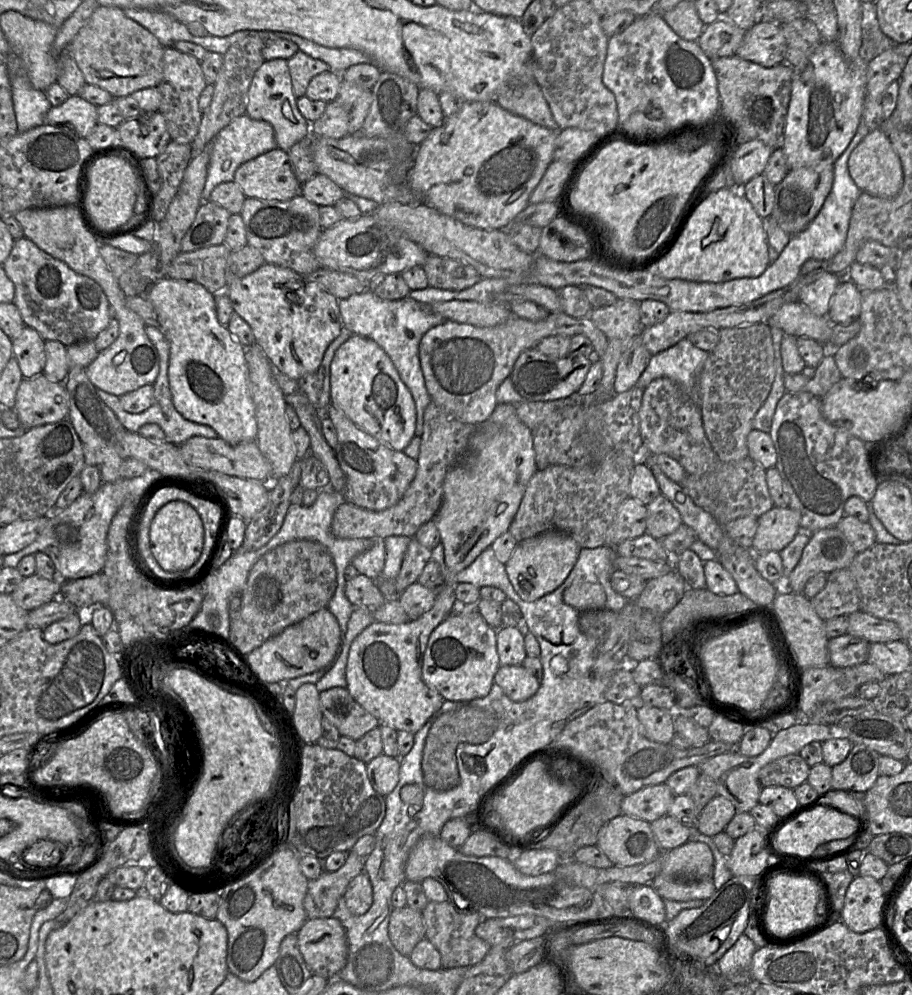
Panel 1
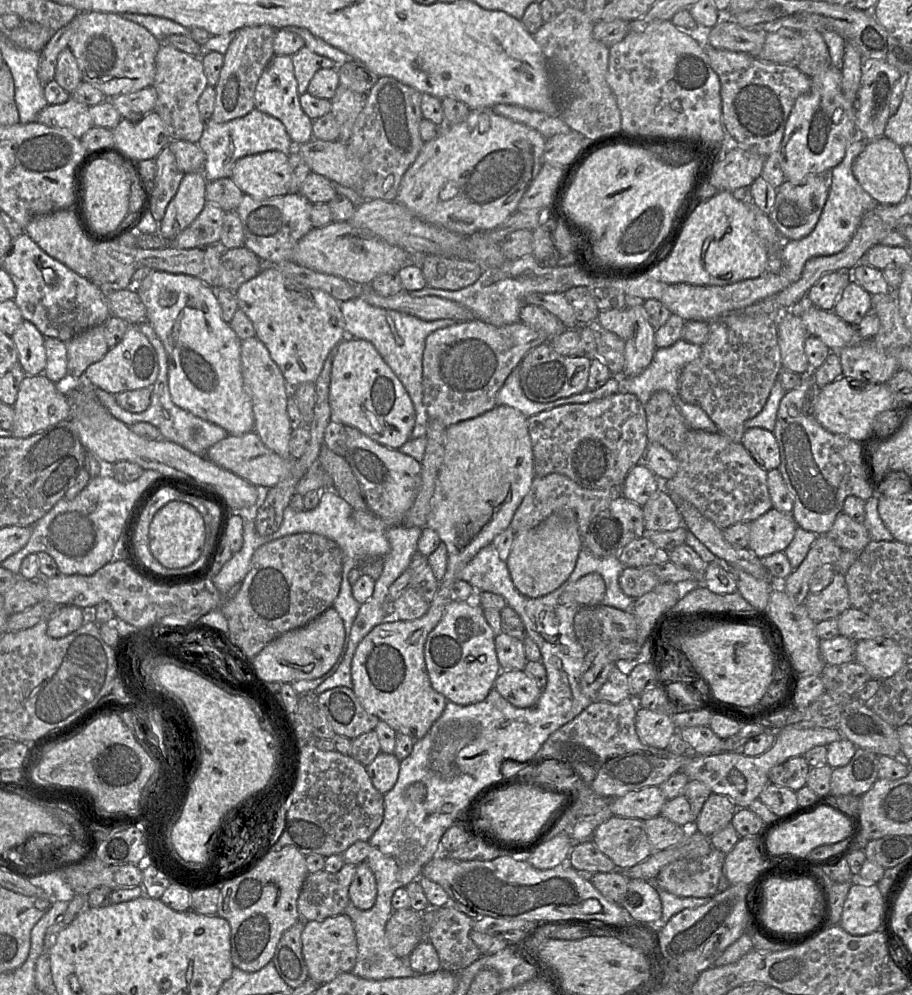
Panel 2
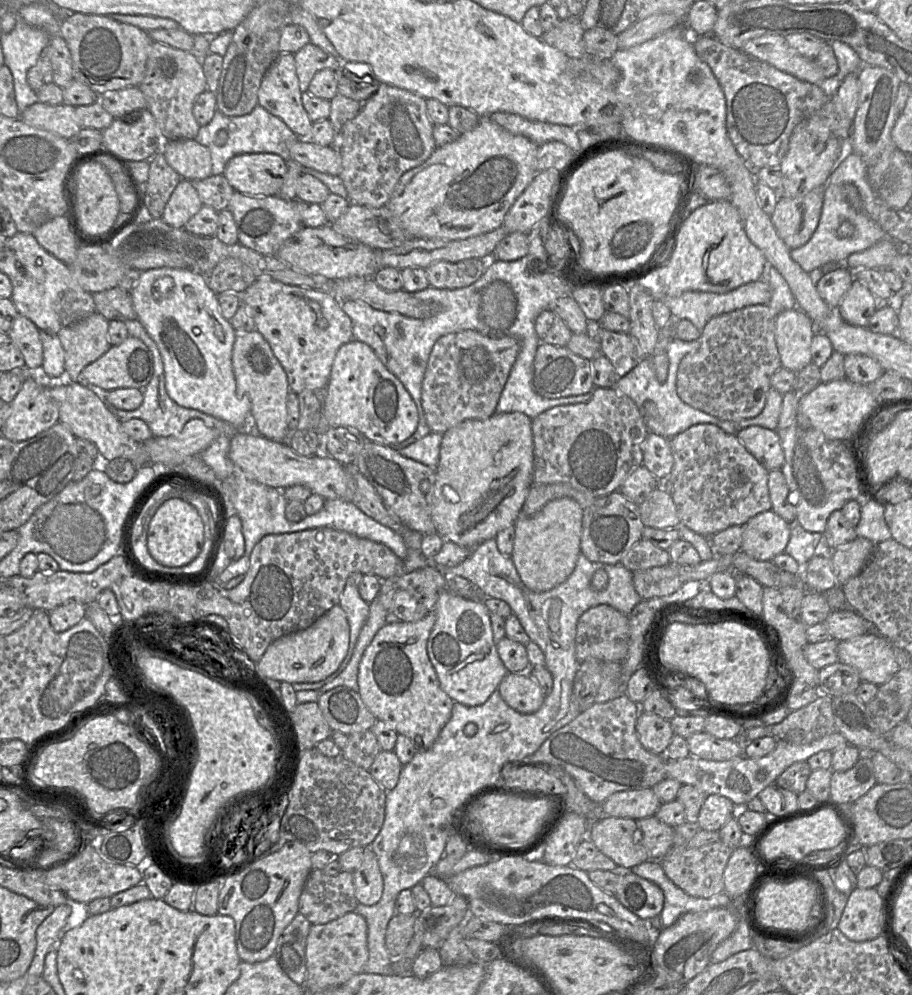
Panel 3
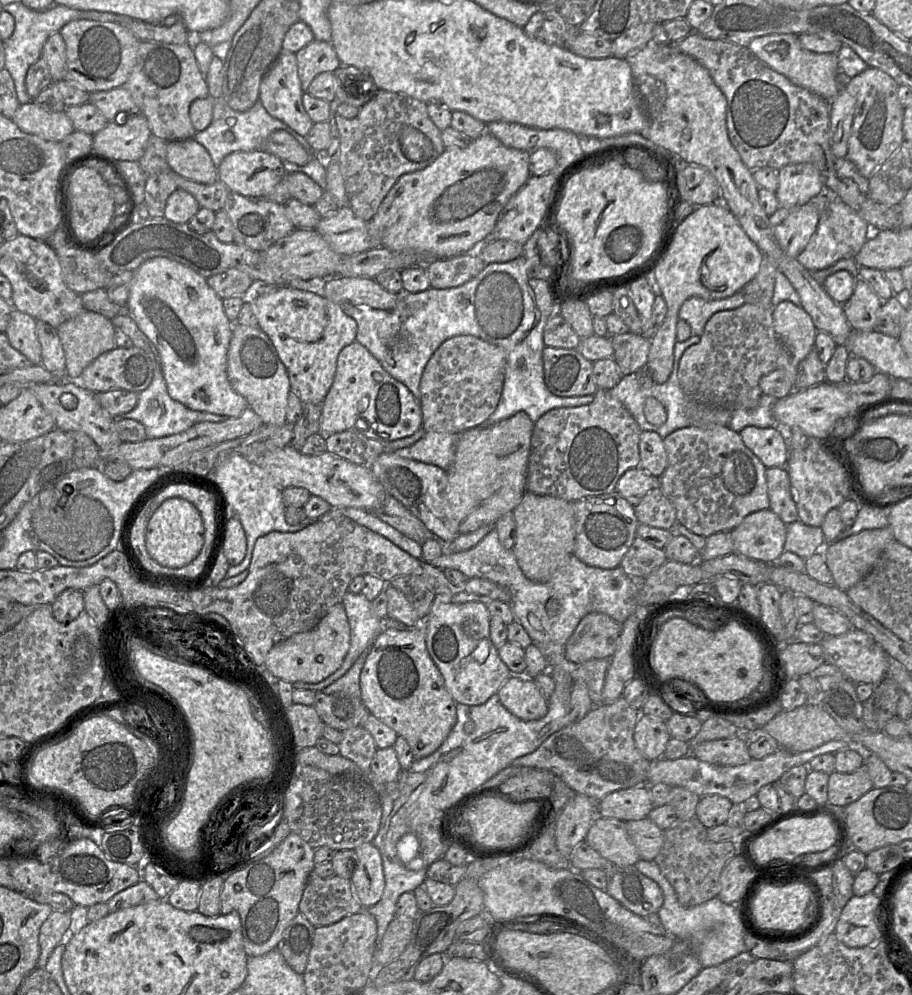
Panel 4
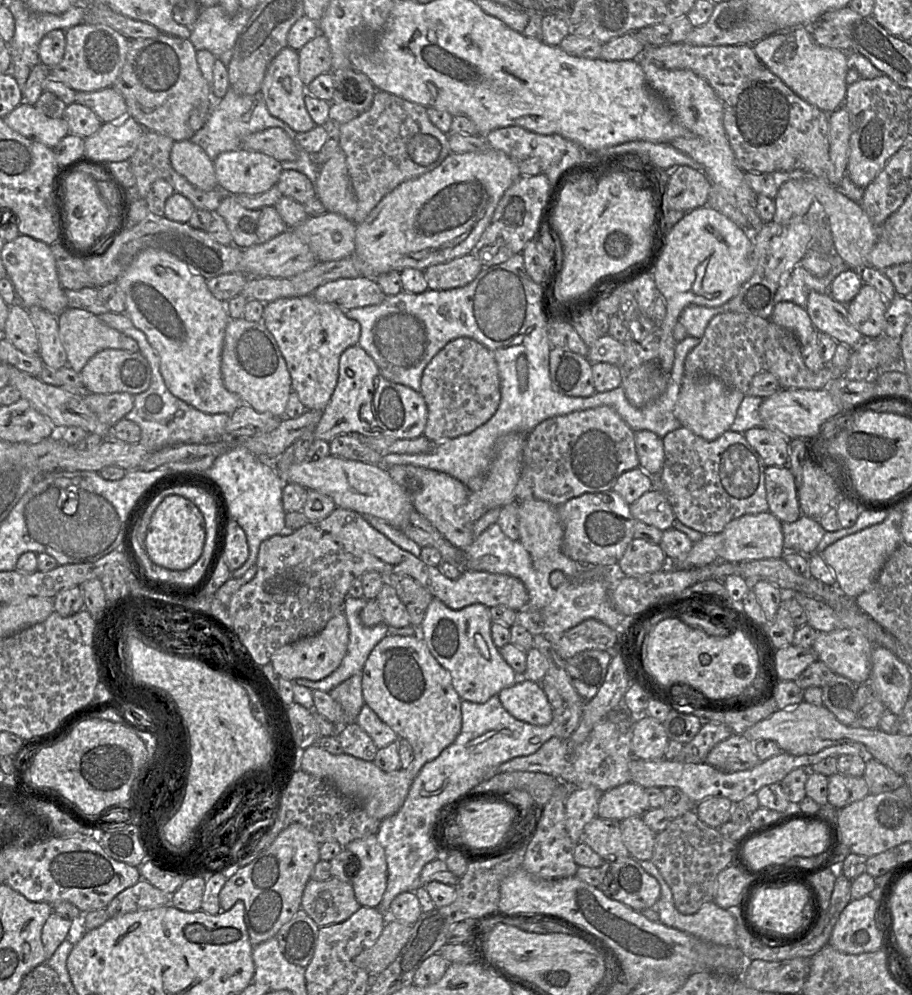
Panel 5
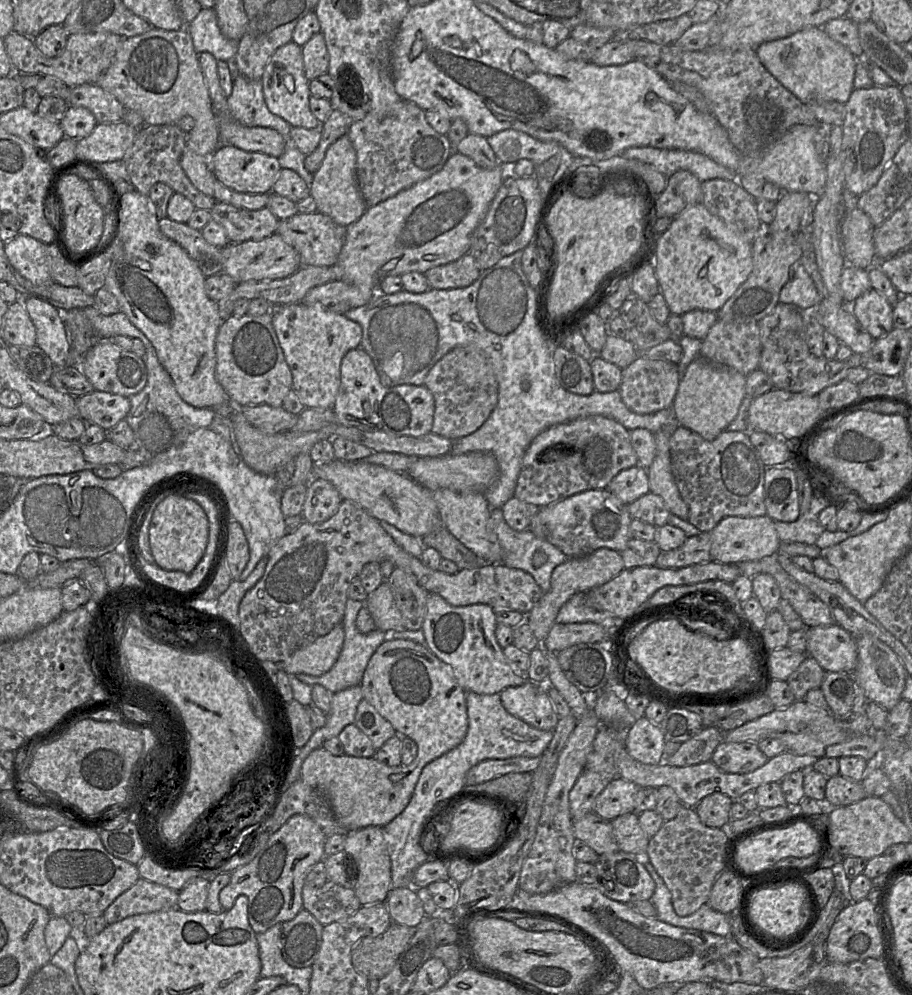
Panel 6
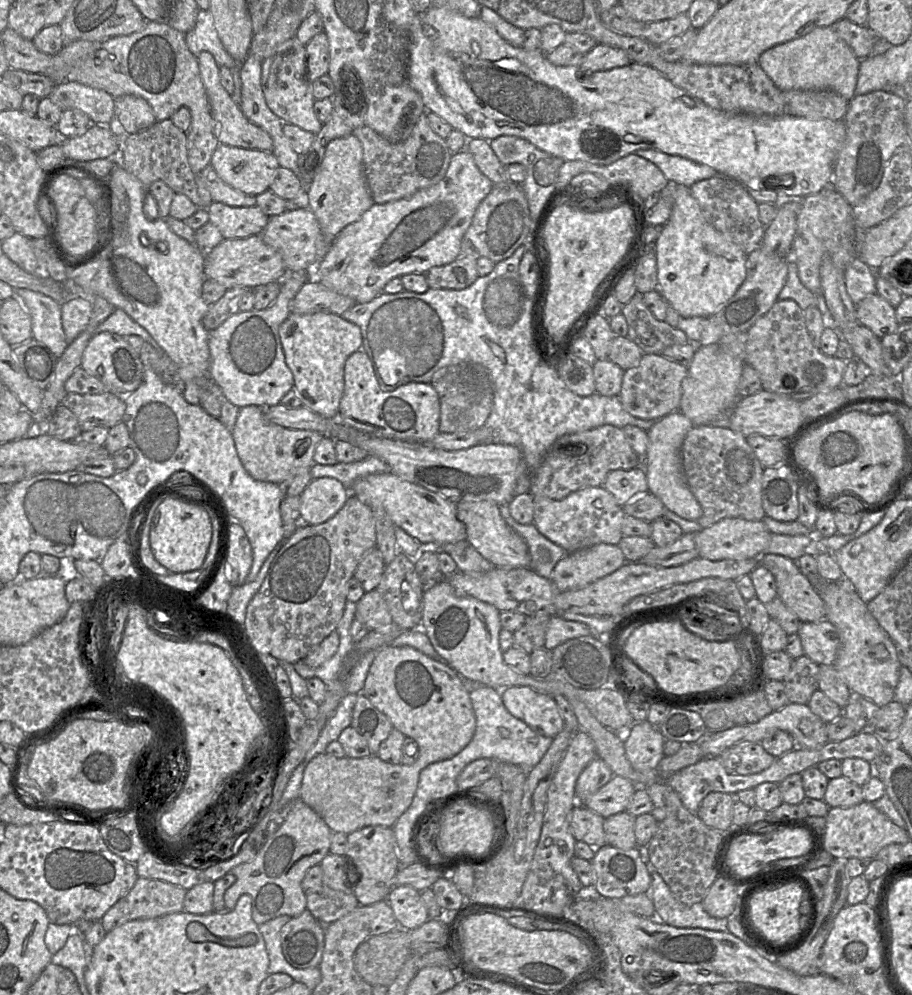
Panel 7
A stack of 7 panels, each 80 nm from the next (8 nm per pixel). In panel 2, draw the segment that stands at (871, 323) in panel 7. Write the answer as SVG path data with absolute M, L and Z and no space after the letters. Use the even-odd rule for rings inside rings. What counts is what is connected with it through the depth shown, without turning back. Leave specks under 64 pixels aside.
M851 280L843 289L833 312L845 322L857 325L871 309L871 294L859 283Z

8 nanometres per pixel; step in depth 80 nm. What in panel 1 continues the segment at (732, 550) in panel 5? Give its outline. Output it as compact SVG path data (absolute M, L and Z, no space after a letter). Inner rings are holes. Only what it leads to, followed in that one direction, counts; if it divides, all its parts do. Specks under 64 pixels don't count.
M777 507L758 518L751 550L754 554L780 552L801 531L800 514L791 507Z

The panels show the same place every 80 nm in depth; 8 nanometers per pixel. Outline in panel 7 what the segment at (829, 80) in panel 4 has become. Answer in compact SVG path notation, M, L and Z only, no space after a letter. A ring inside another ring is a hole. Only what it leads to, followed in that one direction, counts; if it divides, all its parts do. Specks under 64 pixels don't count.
M816 27L806 35L765 50L758 64L782 91L830 90L847 100L855 96L860 60L834 27Z

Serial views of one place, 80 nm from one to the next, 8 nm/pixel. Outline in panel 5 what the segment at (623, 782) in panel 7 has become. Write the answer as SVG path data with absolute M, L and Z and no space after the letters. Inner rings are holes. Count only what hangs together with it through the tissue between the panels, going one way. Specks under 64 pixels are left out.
M630 781L602 793L597 816L622 821L632 816L642 816L649 809L652 808L648 808L645 788Z

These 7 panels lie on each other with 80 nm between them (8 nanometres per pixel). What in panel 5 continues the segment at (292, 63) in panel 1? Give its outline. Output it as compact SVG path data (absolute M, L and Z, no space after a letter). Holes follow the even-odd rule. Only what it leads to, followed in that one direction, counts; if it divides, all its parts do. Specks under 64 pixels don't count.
M318 33L299 51L299 77L307 87L317 76L332 73L332 54L327 38Z

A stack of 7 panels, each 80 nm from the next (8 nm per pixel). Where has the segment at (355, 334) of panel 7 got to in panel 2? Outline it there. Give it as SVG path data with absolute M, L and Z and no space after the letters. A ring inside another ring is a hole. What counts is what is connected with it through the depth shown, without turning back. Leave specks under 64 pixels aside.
M264 266L252 279L243 283L235 295L238 308L251 320L255 336L266 346L272 360L281 370L290 389L299 384L315 383L322 371L328 355L345 339L345 322L340 310L340 302L327 292L308 287L294 279L287 278L279 269Z

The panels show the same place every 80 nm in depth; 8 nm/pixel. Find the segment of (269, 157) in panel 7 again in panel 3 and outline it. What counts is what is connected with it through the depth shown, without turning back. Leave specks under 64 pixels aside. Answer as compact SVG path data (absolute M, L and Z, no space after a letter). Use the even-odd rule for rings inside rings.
M274 153L239 154L228 161L223 175L242 194L277 196L285 180L287 161Z

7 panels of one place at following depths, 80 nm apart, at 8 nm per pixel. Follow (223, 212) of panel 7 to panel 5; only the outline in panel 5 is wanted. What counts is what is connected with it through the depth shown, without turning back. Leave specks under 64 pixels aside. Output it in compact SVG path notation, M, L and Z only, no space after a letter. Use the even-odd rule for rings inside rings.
M224 194L214 214L225 220L232 244L240 249L265 243L289 229L274 206L247 209L232 194Z

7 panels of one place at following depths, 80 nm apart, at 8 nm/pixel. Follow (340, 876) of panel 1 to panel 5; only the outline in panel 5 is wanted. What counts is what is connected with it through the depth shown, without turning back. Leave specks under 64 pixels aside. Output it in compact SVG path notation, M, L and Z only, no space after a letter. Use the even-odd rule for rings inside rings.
M334 877L326 881L310 879L302 895L301 908L319 927L344 922L360 907L352 883Z

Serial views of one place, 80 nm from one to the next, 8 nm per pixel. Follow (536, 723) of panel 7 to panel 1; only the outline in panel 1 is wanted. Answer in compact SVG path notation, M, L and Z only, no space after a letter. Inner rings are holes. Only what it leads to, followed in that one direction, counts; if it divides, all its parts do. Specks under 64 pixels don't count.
M500 665L494 682L515 702L529 699L540 687L540 681L523 665Z

